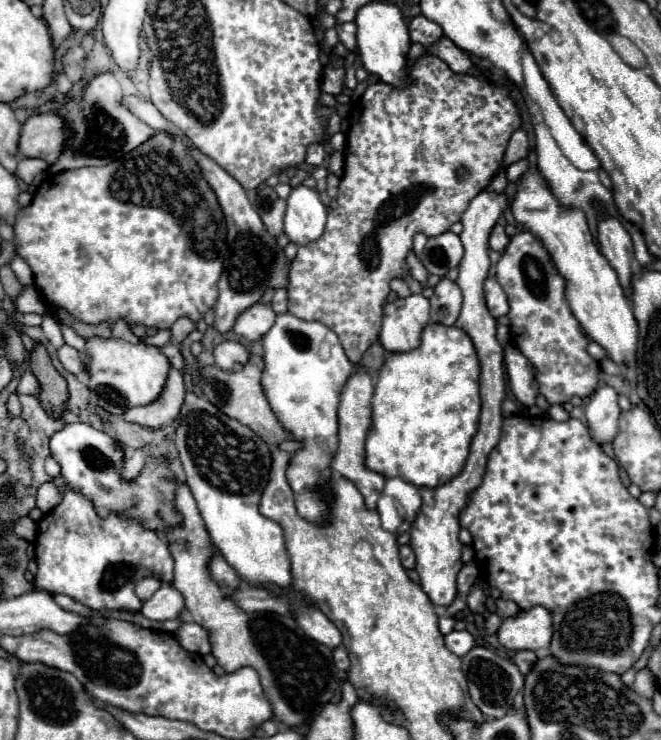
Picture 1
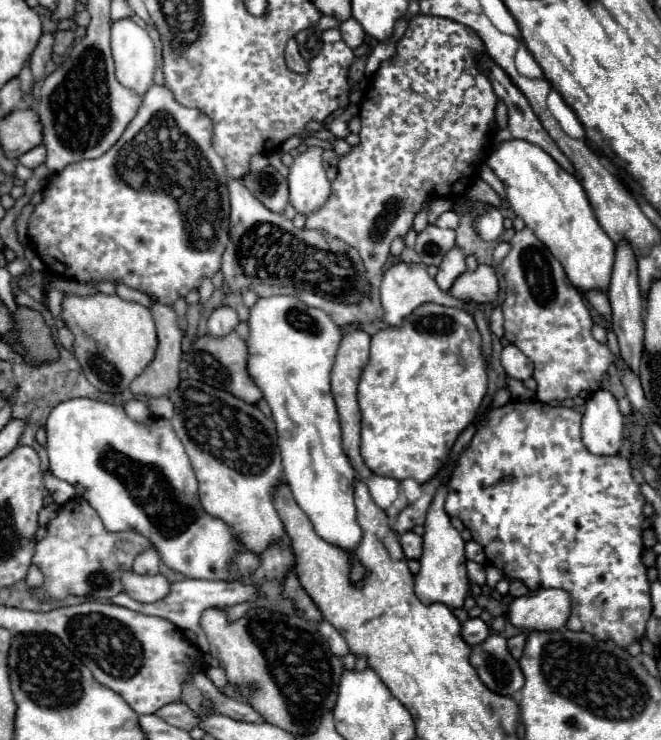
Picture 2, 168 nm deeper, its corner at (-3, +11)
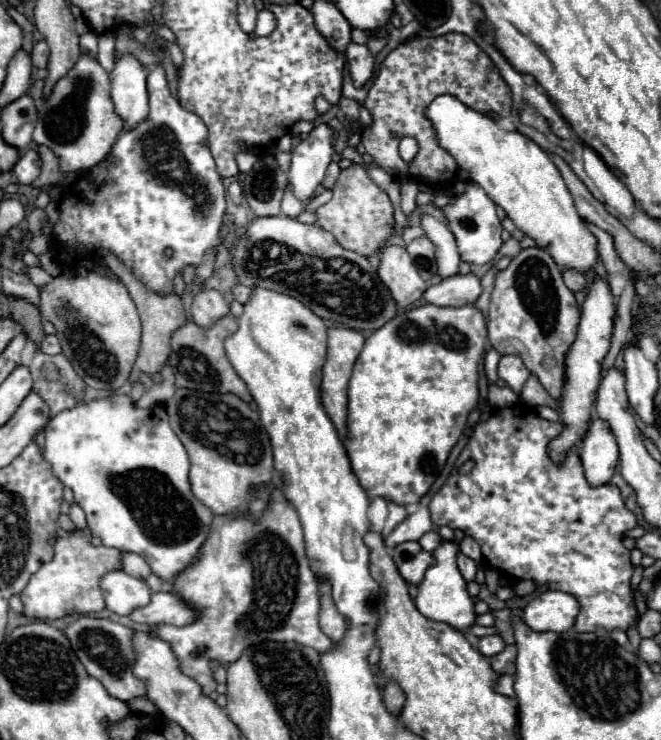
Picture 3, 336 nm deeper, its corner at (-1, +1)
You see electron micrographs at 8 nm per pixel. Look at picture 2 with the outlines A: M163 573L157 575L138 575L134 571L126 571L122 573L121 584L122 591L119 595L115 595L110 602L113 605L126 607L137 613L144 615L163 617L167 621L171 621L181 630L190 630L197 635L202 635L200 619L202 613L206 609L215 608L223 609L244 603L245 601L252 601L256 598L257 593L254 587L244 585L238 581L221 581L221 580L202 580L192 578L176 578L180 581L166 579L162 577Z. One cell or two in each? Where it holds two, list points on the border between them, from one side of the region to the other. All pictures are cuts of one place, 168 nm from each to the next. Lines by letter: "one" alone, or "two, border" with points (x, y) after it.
A: two, border (171, 581), (169, 591), (160, 600), (153, 602), (141, 602), (123, 593)

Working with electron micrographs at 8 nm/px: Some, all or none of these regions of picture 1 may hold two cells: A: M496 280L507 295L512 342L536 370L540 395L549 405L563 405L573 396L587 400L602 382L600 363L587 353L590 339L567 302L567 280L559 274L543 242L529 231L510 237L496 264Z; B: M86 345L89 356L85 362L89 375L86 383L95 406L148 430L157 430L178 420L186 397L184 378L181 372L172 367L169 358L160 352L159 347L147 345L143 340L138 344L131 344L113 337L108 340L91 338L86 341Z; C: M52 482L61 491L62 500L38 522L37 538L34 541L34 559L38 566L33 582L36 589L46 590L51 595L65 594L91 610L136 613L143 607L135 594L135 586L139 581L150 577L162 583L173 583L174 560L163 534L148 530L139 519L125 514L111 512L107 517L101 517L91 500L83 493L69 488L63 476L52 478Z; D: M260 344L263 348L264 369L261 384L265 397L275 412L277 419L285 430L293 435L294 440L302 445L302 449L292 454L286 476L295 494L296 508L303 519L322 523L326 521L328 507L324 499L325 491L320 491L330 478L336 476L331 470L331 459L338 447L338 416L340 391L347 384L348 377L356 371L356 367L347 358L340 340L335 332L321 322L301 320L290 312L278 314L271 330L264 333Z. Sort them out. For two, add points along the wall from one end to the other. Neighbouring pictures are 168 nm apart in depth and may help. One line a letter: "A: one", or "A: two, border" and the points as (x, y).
A: one
B: two, border (171, 366), (159, 395), (148, 404), (129, 408), (124, 416)
C: one
D: one

